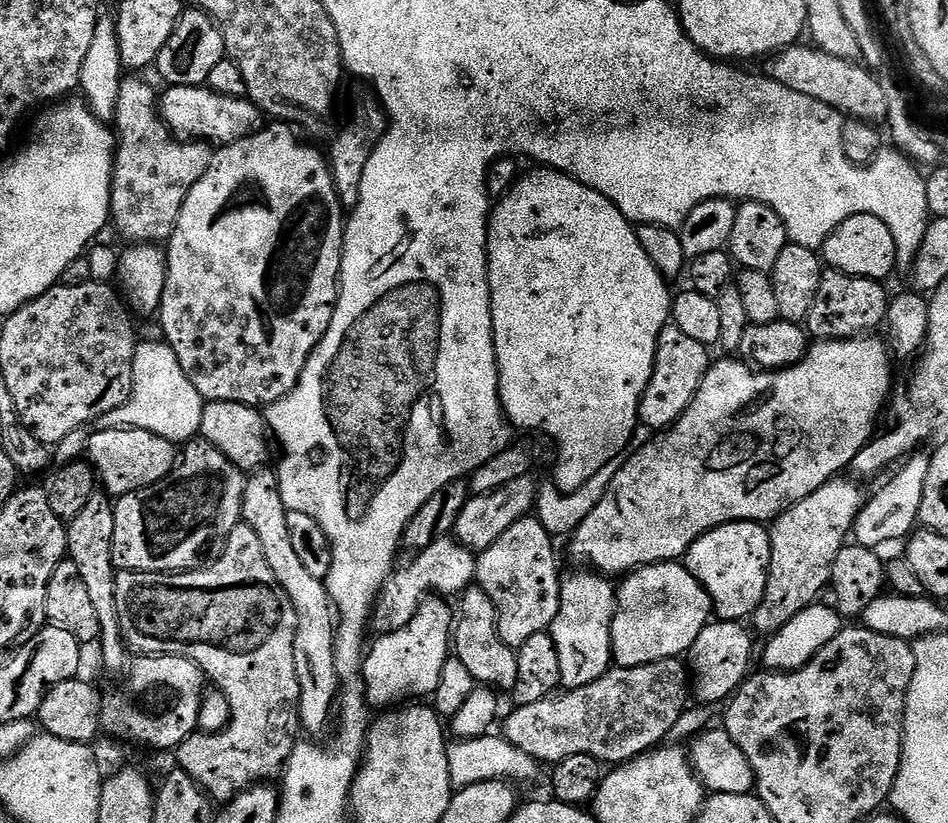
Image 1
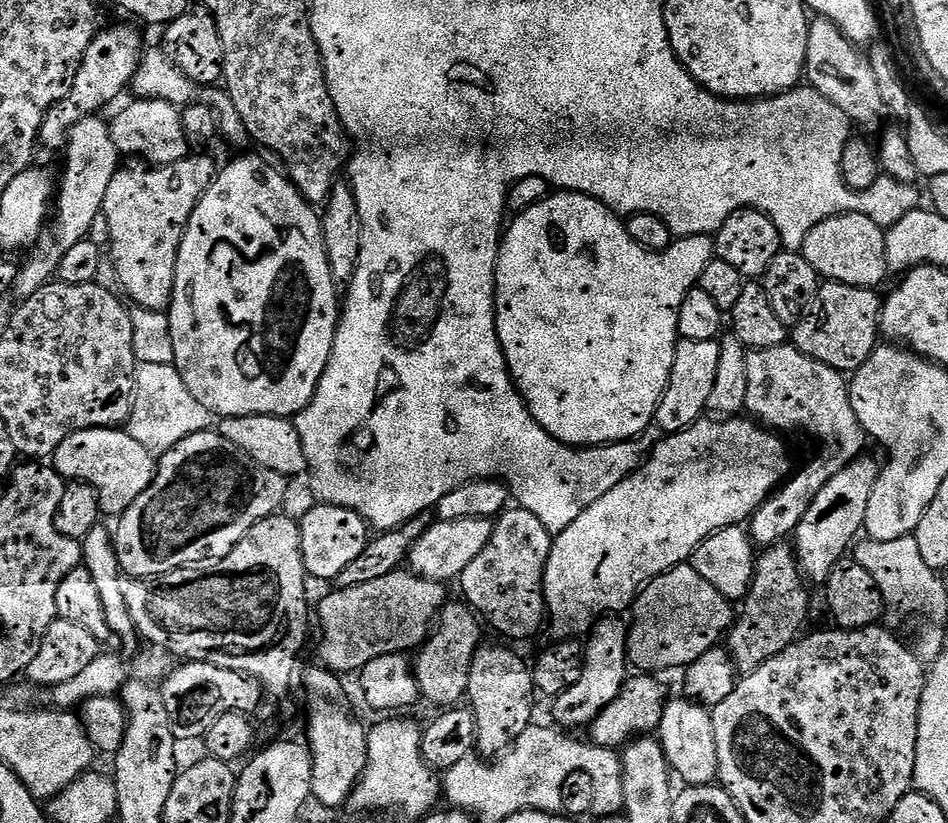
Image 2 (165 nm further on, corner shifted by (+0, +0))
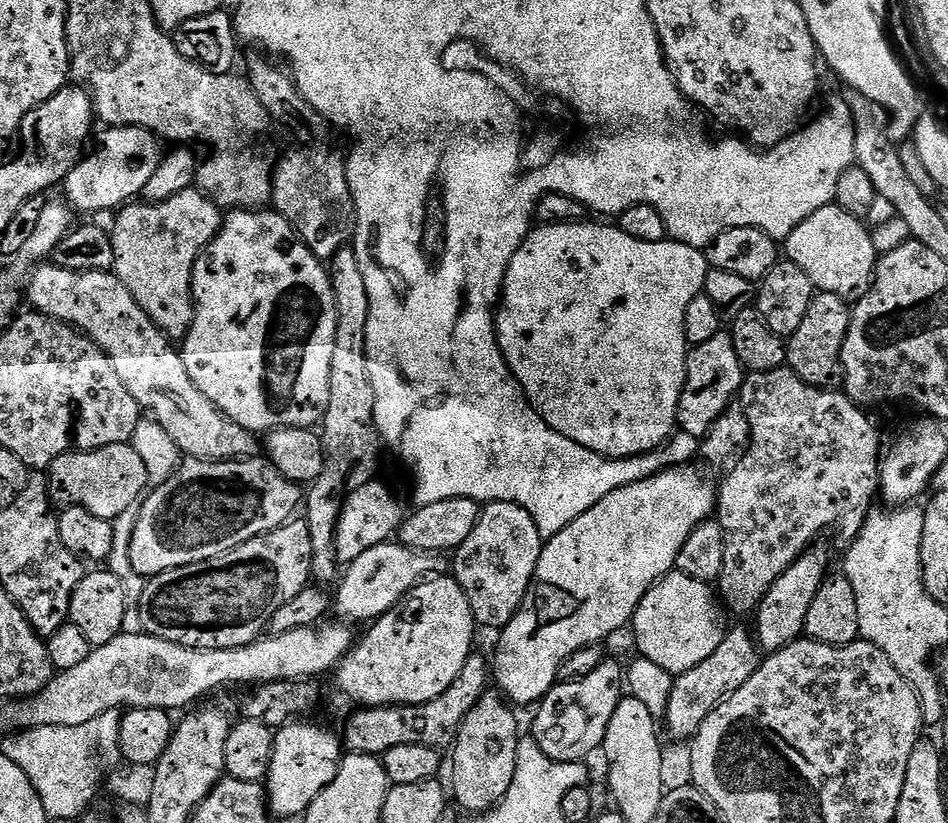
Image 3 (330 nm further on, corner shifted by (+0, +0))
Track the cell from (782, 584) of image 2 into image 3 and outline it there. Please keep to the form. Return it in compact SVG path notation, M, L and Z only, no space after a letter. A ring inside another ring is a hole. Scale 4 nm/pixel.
M736 628L725 635L722 646L704 664L694 670L675 677L666 721L668 728L680 740L691 741L704 725L705 718L711 714L732 693L737 692L752 675L760 669L762 652L758 647L753 633L744 628Z

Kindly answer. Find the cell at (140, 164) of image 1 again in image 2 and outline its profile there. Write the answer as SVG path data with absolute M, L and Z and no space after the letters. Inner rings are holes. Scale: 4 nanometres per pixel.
M189 154L173 164L140 167L144 168L121 167L120 171L114 174L114 182L110 182L110 190L106 190L103 214L110 222L113 239L110 245L110 259L122 280L123 295L133 305L167 313L172 304L178 250L182 246L184 231L208 187L216 181L218 164L208 156Z

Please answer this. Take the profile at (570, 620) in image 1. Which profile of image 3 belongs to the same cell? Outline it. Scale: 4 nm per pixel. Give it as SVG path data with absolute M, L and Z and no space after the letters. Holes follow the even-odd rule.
M612 658L605 659L588 676L557 683L535 709L536 725L533 726L531 735L538 742L542 754L563 764L579 764L587 761L591 752L599 753L604 747L614 710L625 692L625 665L615 664Z

